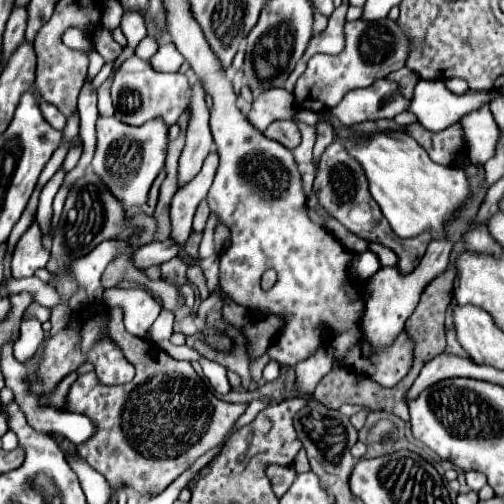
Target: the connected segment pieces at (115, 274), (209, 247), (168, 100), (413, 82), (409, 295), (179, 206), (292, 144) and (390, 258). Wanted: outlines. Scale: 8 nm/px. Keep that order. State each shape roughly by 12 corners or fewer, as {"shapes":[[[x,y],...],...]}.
{"shapes":[[[131,254],[117,256],[101,282],[105,288],[121,280],[147,284],[147,276],[131,264]],[[211,214],[203,230],[199,256],[215,256],[213,230],[219,224],[217,216]],[[131,56],[115,72],[115,116],[171,126],[189,104],[185,74]],[[401,68],[387,80],[397,82],[403,98],[411,100],[419,82],[413,70]],[[485,190],[473,192],[451,238],[431,240],[411,274],[379,268],[363,314],[371,348],[403,332],[427,284],[477,214]],[[217,152],[171,202],[173,238],[184,246],[193,214],[217,172]],[[293,120],[273,122],[263,134],[289,150],[301,134]],[[369,244],[369,250],[379,256],[381,266],[397,264],[395,252],[383,244]]]}

